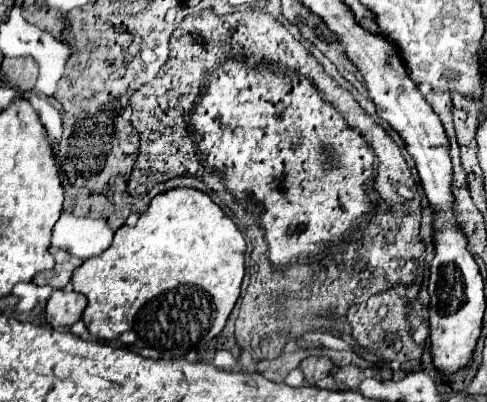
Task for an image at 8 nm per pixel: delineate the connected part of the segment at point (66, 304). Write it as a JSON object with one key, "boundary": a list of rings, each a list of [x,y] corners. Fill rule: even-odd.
{"boundary":[[[54,289],[48,303],[46,303],[46,321],[50,327],[70,327],[82,317],[82,311],[86,307],[86,297],[76,291],[62,291]]]}

